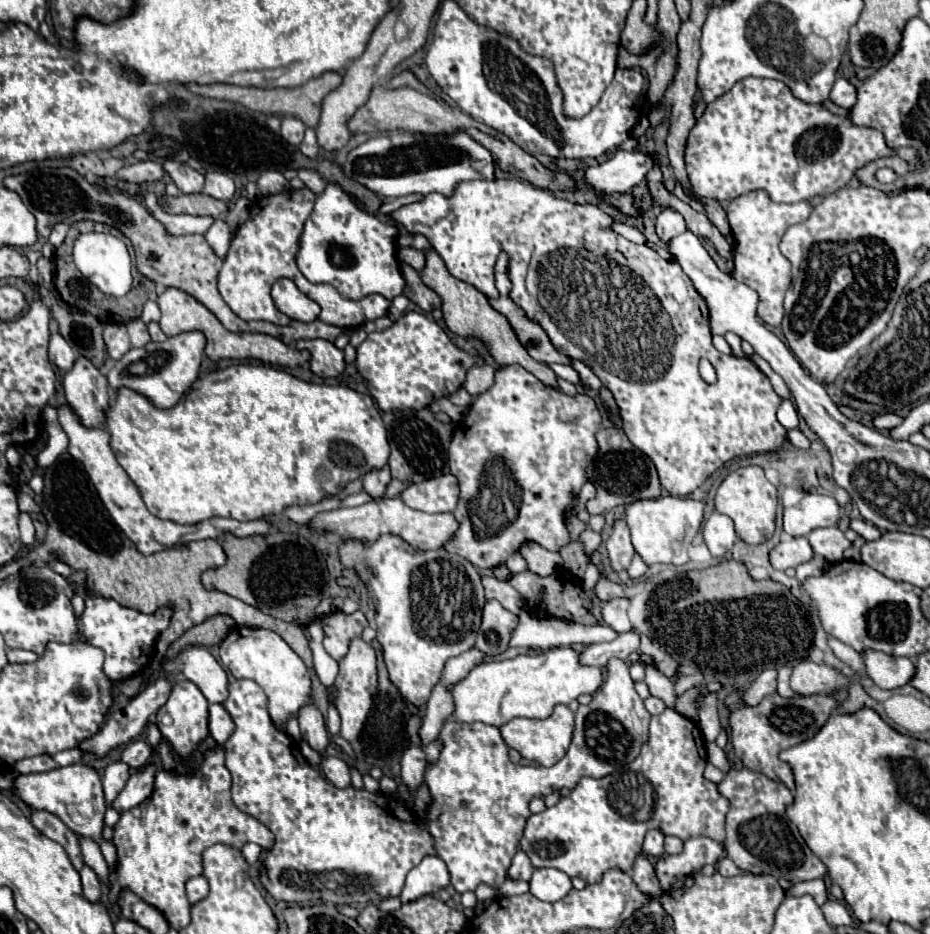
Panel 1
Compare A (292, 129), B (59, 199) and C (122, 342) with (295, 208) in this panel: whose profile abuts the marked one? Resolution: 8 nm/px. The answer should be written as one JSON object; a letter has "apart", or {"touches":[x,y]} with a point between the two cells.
{"A":"apart","B":{"touches":[234,311]},"C":"apart"}

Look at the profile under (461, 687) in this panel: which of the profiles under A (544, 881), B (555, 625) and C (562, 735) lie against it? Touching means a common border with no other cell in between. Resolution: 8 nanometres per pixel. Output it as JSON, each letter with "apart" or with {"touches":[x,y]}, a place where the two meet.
{"A":"apart","B":{"touches":[555,647]},"C":{"touches":[532,717]}}

